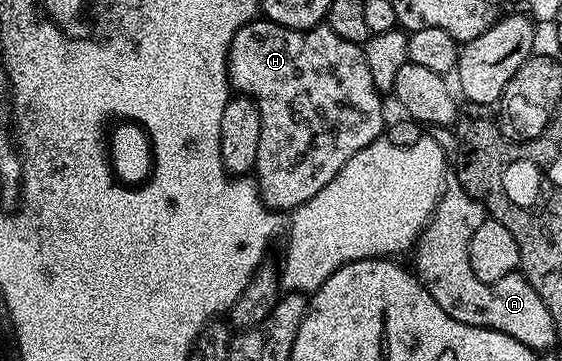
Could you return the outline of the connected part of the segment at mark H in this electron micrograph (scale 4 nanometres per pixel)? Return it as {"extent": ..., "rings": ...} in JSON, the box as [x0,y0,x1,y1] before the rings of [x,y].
{"extent":[228,18,386,214],"rings":[[[257,18],[242,26],[238,34],[230,42],[228,51],[228,83],[239,95],[248,96],[256,103],[262,118],[262,138],[258,138],[258,158],[254,169],[254,179],[256,187],[260,190],[260,197],[266,207],[281,214],[291,213],[293,208],[302,206],[314,198],[314,194],[325,191],[328,185],[335,181],[338,170],[358,154],[366,146],[370,146],[375,140],[381,139],[386,132],[386,119],[384,120],[384,104],[382,94],[374,86],[374,78],[370,78],[370,66],[366,66],[366,54],[361,45],[354,42],[346,42],[346,38],[334,34],[327,26],[317,26],[307,30],[298,28],[287,28],[281,24],[276,24],[267,18]]]}

